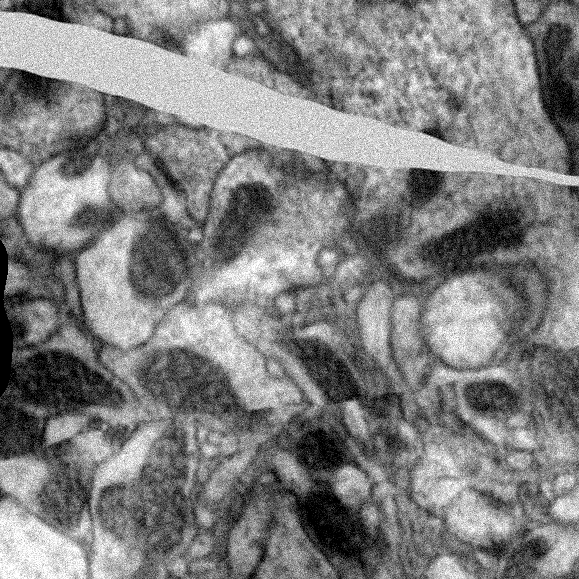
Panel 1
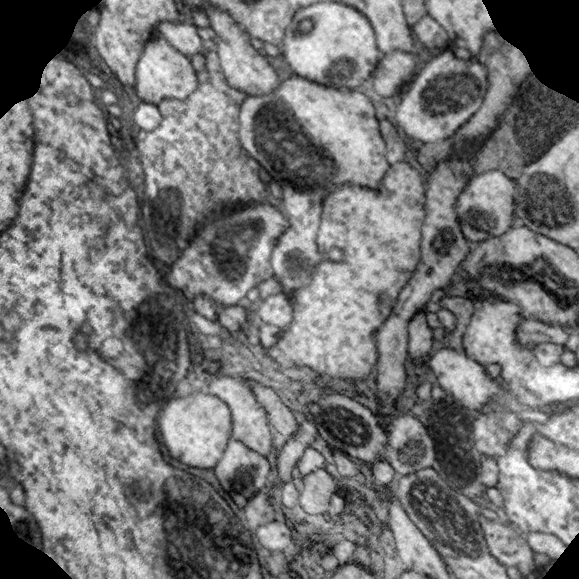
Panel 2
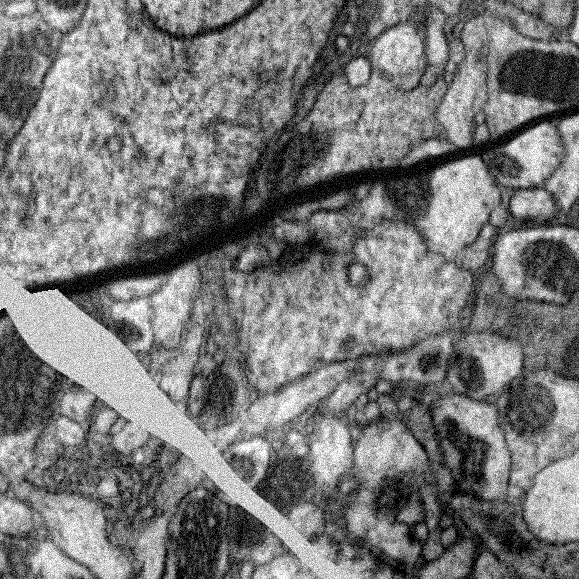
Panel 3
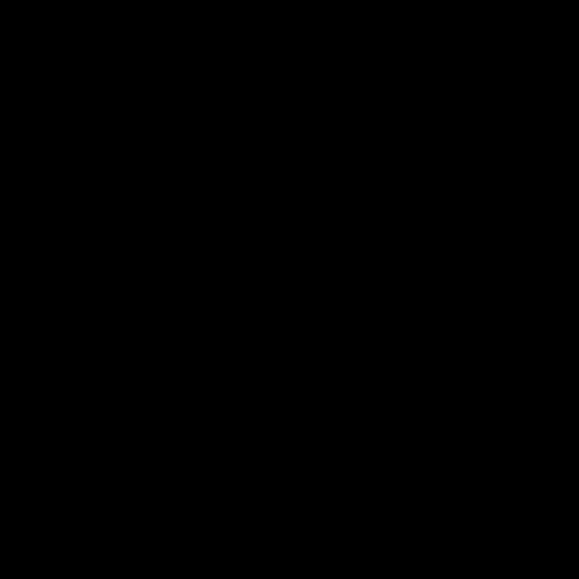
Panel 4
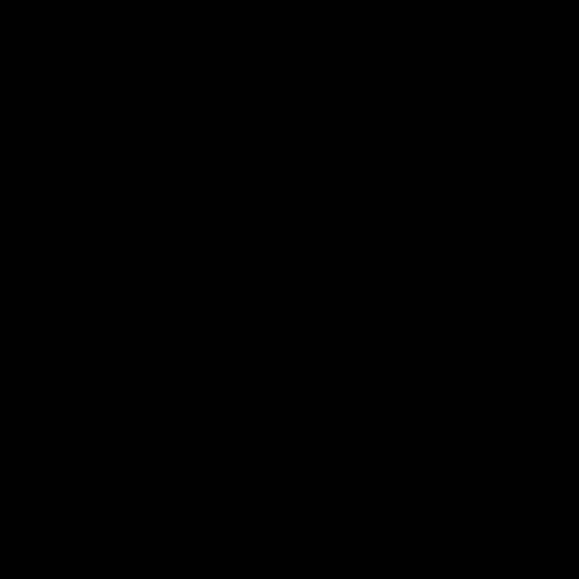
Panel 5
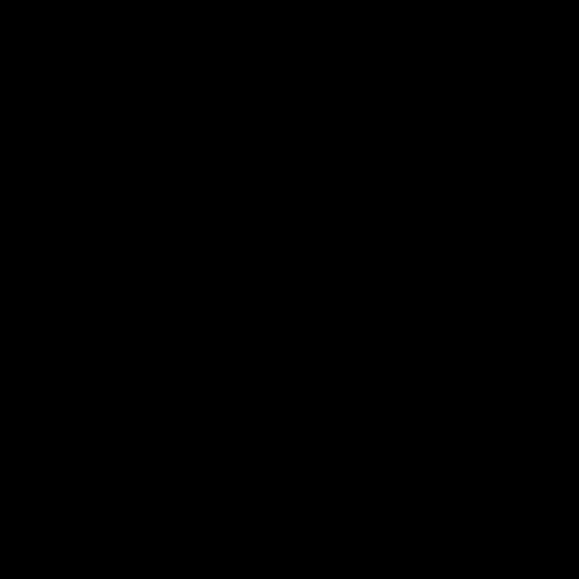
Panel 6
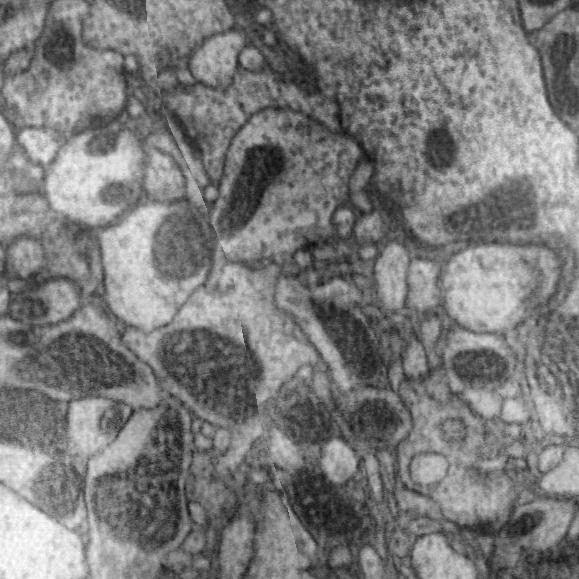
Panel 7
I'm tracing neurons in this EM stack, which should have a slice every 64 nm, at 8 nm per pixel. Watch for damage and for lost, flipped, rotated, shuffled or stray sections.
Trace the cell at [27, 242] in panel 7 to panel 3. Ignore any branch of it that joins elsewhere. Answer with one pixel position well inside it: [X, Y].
[535, 204]

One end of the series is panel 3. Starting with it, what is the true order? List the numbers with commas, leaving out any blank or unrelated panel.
3, 2, 1, 7

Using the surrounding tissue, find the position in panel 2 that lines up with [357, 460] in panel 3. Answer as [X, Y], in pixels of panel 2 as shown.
[475, 357]

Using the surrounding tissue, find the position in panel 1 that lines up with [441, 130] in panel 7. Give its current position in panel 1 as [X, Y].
[434, 130]

